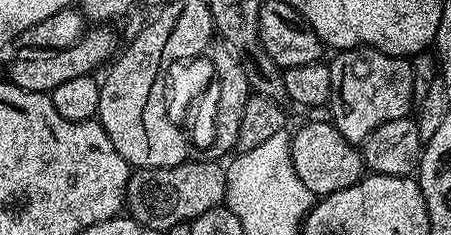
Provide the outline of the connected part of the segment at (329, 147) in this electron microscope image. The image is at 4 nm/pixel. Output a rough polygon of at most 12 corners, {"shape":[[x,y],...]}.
{"shape":[[331,121],[291,135],[298,180],[314,196],[365,177],[364,155]]}

